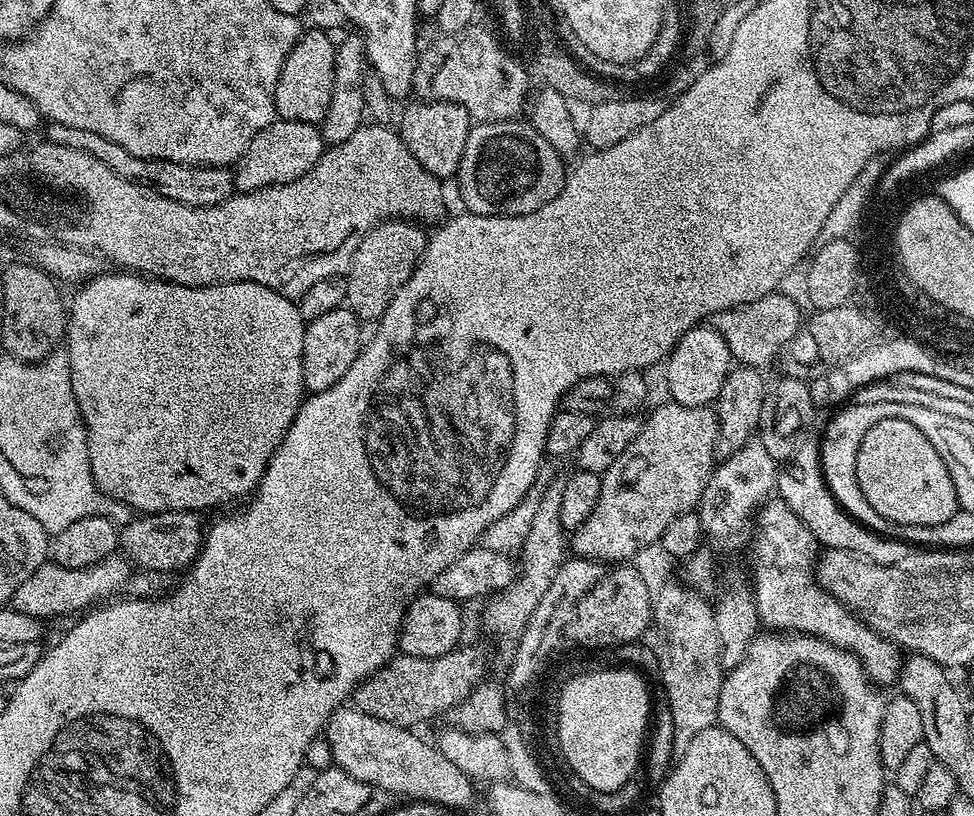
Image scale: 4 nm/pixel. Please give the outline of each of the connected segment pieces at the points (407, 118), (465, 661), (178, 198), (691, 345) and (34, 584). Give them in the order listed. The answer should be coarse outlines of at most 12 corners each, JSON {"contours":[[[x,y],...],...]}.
{"contours":[[[421,99],[400,141],[442,182],[455,177],[474,120],[452,100]],[[397,654],[350,700],[415,729],[485,679],[484,656]],[[74,126],[47,143],[106,162],[114,174],[195,208],[234,195],[227,167],[138,158]],[[710,326],[668,353],[671,403],[720,399],[732,351]],[[120,554],[85,568],[46,562],[10,607],[48,621],[78,614],[127,585]]]}

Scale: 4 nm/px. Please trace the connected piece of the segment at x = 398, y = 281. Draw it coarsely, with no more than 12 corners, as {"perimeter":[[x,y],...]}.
{"perimeter":[[386,220],[358,242],[346,304],[379,321],[429,238]]}

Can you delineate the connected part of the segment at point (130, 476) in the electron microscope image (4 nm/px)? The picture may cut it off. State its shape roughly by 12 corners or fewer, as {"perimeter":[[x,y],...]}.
{"perimeter":[[105,271],[66,312],[104,495],[255,493],[297,301]]}

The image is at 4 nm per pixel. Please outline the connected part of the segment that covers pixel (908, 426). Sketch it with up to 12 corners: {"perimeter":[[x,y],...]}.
{"perimeter":[[902,418],[858,446],[858,486],[895,524],[956,511],[950,470]]}

